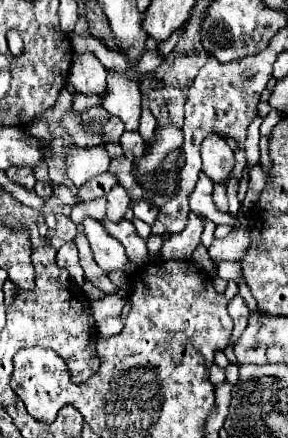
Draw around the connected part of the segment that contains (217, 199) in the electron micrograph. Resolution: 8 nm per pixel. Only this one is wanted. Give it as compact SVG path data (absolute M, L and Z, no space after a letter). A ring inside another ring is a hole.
M215 185L213 203L221 213L227 213L227 189L225 189L225 185Z

